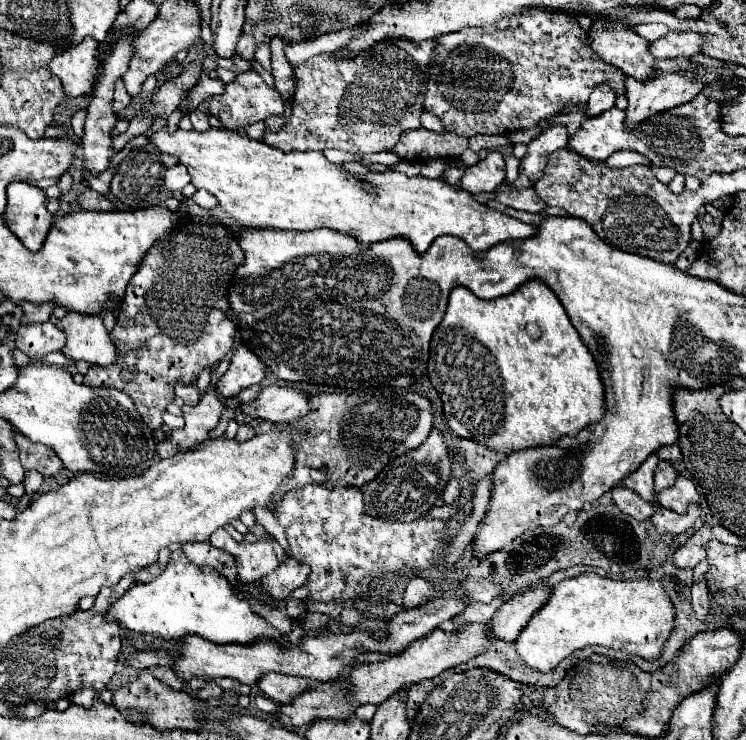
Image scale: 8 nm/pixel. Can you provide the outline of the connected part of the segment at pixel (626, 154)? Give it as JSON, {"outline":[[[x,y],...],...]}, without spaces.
{"outline":[[[619,151],[619,153],[613,153],[607,161],[605,161],[609,167],[627,167],[627,165],[651,165],[651,161],[647,161],[645,157],[641,157],[639,153],[635,151]]]}

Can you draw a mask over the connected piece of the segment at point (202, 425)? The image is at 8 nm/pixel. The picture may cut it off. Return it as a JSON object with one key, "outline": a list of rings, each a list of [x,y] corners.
{"outline":[[[213,389],[201,397],[197,407],[183,405],[185,427],[167,433],[165,441],[157,443],[157,453],[161,457],[163,457],[163,453],[167,455],[167,449],[173,449],[173,445],[177,449],[199,447],[207,439],[209,431],[219,423],[223,411],[225,411],[225,401],[217,399]]]}

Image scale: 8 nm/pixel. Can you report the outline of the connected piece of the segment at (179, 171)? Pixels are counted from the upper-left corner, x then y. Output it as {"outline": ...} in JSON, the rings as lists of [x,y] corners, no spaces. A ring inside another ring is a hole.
{"outline":[[[177,163],[177,165],[173,165],[173,167],[167,169],[167,173],[165,173],[165,185],[167,185],[167,189],[179,191],[179,189],[183,189],[187,183],[191,183],[191,177],[189,177],[185,165]]]}

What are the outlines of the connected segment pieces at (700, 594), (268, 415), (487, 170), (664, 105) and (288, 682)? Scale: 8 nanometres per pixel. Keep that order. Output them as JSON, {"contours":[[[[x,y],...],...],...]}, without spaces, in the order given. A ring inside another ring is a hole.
{"contours":[[[[707,573],[703,577],[699,577],[693,587],[691,587],[691,593],[693,593],[693,611],[697,615],[697,619],[705,621],[707,613],[709,613],[709,587],[707,587]]],[[[265,387],[257,399],[249,403],[241,403],[241,411],[247,417],[267,419],[271,423],[291,423],[309,413],[309,397],[305,391],[289,389],[289,387]]],[[[489,151],[485,159],[467,167],[459,185],[469,193],[495,191],[505,181],[505,161],[499,151]]],[[[665,75],[651,79],[647,83],[625,79],[627,89],[627,109],[625,109],[625,129],[635,131],[637,125],[647,121],[655,113],[663,113],[677,105],[689,103],[705,85],[693,81],[685,75]]],[[[265,673],[261,675],[261,681],[257,681],[257,687],[267,699],[285,703],[289,701],[289,697],[295,697],[297,693],[309,689],[311,681],[303,677],[289,677],[283,673]]]]}

